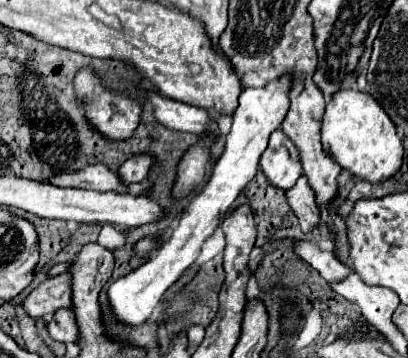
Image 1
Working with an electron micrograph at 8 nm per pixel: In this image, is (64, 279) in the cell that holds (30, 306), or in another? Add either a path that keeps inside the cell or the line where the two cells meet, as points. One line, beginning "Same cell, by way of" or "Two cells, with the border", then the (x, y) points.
Same cell, by way of (30, 305), (42, 288)

